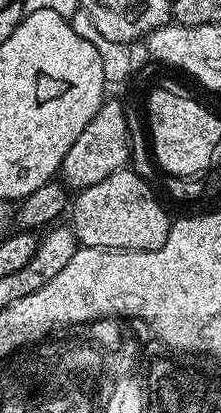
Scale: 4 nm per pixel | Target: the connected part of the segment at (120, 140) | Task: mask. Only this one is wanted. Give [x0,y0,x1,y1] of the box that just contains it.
[61,100,131,191]

